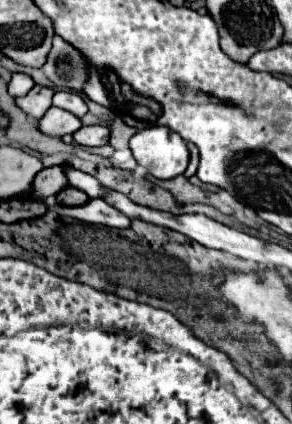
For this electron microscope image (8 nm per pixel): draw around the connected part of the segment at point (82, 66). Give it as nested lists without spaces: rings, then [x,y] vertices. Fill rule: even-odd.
[[[54,34],[52,50],[48,52],[48,60],[42,66],[42,72],[54,86],[70,88],[74,92],[82,92],[88,82],[88,60],[84,60],[78,48],[72,48],[64,38]]]

